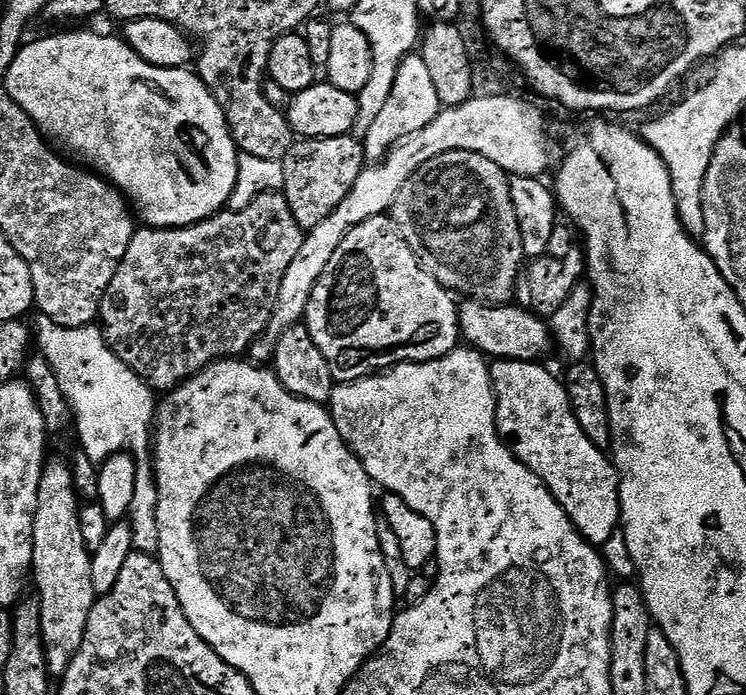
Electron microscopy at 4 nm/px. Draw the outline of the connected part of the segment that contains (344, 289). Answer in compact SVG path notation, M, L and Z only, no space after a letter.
M387 215L375 216L354 226L342 238L322 278L314 286L306 317L308 333L330 366L333 381L353 384L363 376L395 368L398 364L421 364L450 354L461 343L460 314L453 293L443 288L418 262Z

